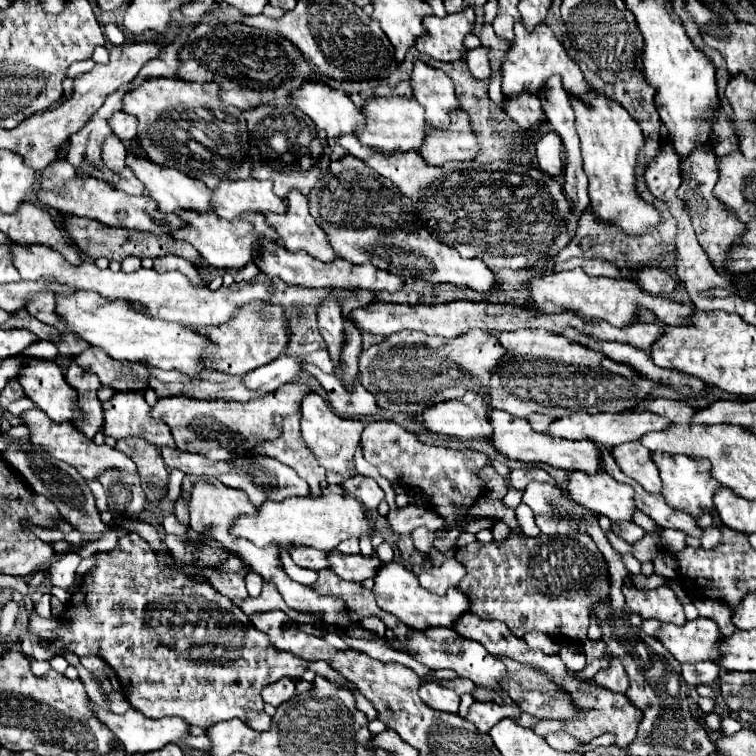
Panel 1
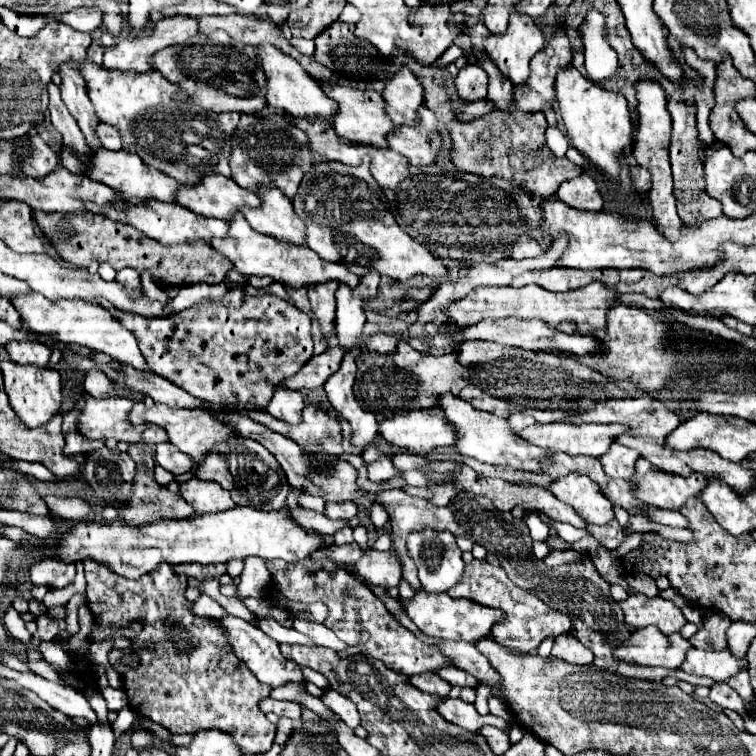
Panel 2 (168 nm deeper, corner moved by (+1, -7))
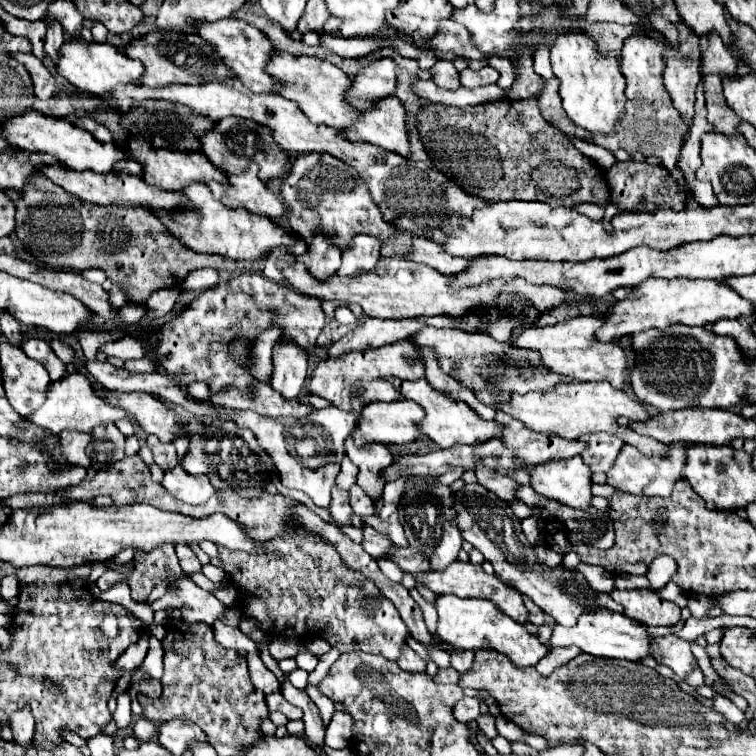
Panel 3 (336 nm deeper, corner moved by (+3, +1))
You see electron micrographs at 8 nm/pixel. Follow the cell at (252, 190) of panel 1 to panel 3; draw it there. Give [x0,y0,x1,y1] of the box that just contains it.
[129,140,229,192]

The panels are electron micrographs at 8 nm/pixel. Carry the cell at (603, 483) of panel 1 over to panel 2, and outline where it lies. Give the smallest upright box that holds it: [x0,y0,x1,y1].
[547,474,613,524]

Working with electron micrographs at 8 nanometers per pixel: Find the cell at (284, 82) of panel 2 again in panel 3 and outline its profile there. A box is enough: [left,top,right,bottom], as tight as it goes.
[197,18,283,94]

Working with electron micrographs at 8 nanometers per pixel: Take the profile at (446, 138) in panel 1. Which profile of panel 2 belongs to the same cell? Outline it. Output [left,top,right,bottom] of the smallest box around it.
[389,106,443,168]

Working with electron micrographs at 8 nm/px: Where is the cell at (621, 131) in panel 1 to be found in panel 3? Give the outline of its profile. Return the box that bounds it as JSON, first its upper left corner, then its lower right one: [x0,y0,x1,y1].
[551,32,625,134]

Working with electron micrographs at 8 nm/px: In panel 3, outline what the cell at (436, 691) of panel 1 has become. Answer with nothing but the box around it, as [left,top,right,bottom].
[453,696,481,722]

